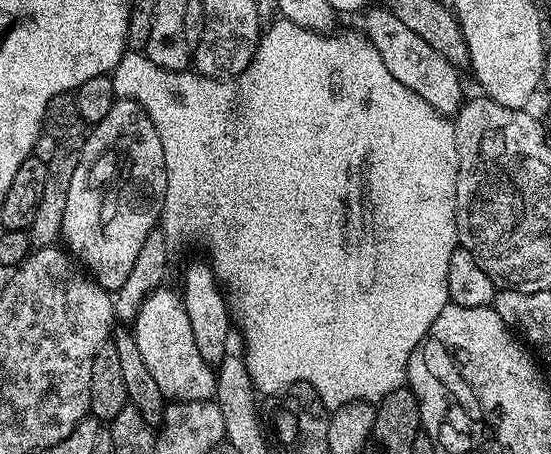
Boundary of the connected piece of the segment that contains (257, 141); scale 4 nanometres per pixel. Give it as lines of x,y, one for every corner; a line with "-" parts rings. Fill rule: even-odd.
278,18
273,21
274,25
270,29
261,33
258,48
254,51
252,62
242,73
238,84
238,105
234,105
234,96
230,93
231,85
221,80
209,80
207,76
200,76
193,70
183,70
180,72
165,72
158,68
156,62
152,62
141,51
128,50
120,58
120,62
115,66
110,81
114,87
115,97
123,100
134,100
152,118
152,126
156,126
156,134
160,134
160,146
164,146
164,166
166,167
166,197
162,207
160,217
161,231
165,232
171,241
178,240
181,236
191,236
194,240
203,240
206,248
210,251
208,263
214,269
214,274
218,278
218,283
228,293
233,307
236,309
236,316
242,319
242,336
246,339
246,352
244,359
250,377
259,393
274,392
281,394
290,387
291,384
310,384
320,394
320,398
327,406
333,410
345,404
356,404
359,402
374,402
379,399
380,394
394,392
396,389
406,384
406,367
410,361
410,356
420,346
420,342
428,334
432,322
440,318
440,310
444,310
450,303
448,294
448,260
452,258
456,241
458,239
458,227
456,226
456,174
458,173
458,159
456,158
456,134
454,133
453,123
447,117
442,116
424,98
412,94
408,86
400,86
392,74
388,74
388,66
380,58
380,54
370,45
365,35
358,36
338,36
339,34
323,34
320,32
309,32
292,22

